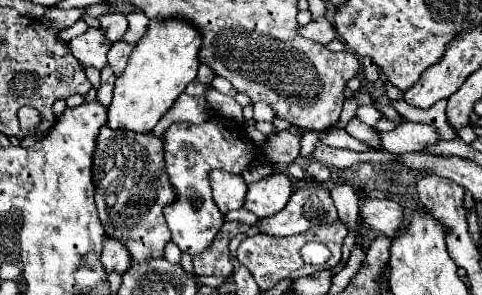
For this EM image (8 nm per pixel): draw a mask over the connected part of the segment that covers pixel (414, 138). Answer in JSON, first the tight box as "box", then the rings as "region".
{"box":[384,123,438,153],"region":[[[400,123],[394,131],[384,133],[384,149],[390,153],[422,151],[438,141],[438,131],[426,123]]]}

